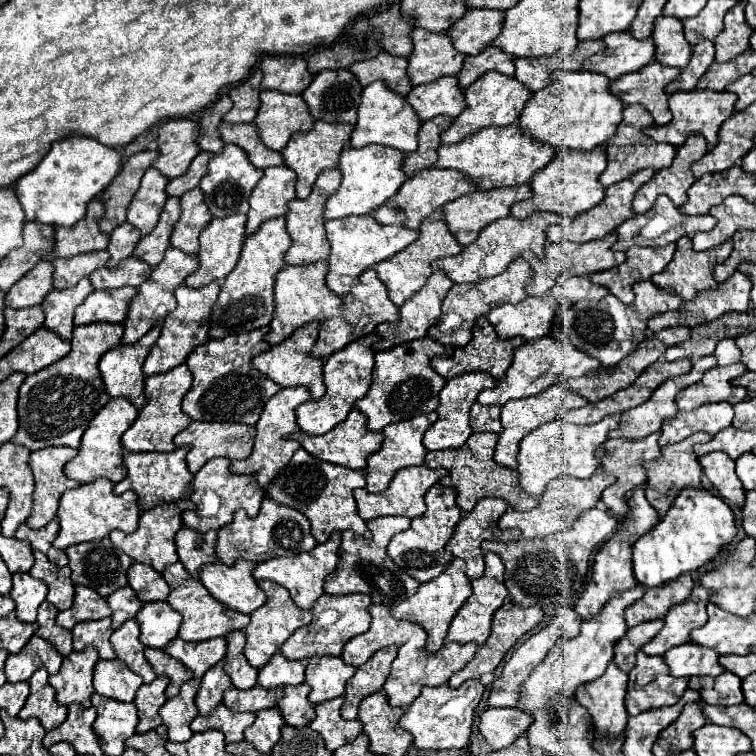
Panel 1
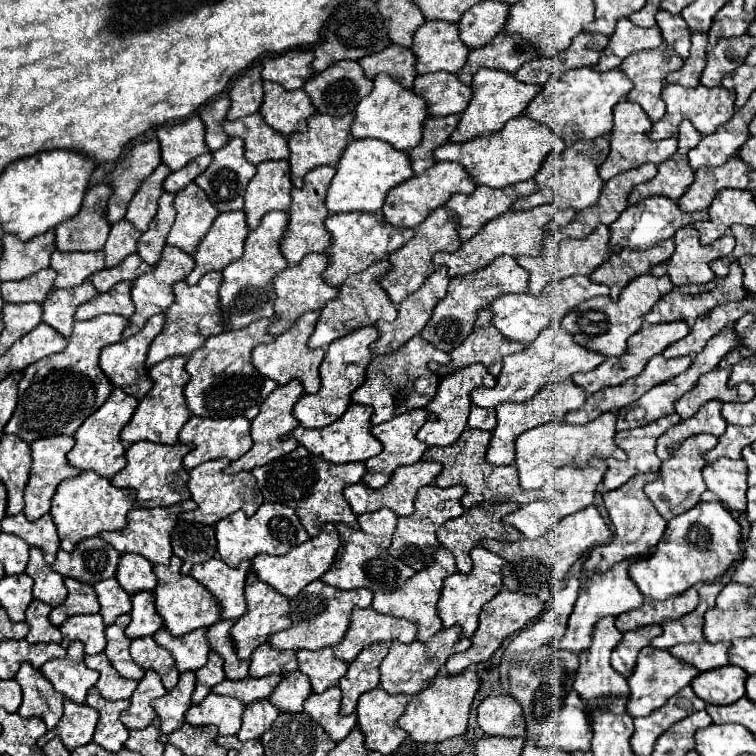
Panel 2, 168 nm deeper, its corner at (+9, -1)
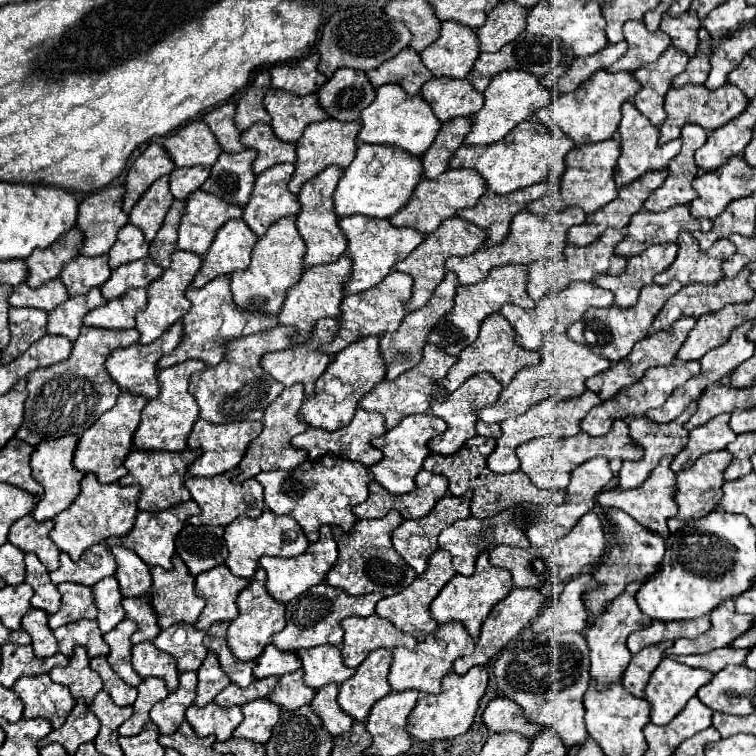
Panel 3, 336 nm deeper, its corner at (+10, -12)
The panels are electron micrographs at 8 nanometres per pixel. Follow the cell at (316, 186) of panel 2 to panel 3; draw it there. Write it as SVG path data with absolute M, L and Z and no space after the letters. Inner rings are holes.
M338 166L326 168L324 172L314 176L312 180L308 180L298 194L300 212L296 216L296 228L298 228L298 232L306 244L306 254L304 254L306 266L318 266L318 264L334 262L346 250L346 238L342 236L342 230L338 228L338 216L334 216L334 210L330 204L330 196L334 194L334 188L336 188L340 176L342 176L342 170Z

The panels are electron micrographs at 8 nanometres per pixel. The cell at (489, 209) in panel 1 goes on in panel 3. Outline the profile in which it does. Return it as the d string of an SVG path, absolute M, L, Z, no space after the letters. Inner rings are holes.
M540 182L536 186L528 186L524 190L506 194L506 196L486 192L474 208L458 210L456 216L466 218L468 222L476 224L478 228L482 228L488 234L488 238L484 240L482 246L494 246L506 238L512 216L516 216L520 210L524 210L528 206L528 202L542 198L546 194L546 190L548 190L548 186L544 182Z

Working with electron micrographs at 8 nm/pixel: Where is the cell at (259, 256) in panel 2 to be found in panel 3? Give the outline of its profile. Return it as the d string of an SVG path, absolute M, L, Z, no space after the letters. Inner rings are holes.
M286 216L274 222L268 232L258 238L258 242L252 248L252 262L246 270L238 270L230 274L230 286L234 304L240 310L248 312L262 312L262 314L278 314L282 308L282 302L286 298L286 290L298 282L298 278L304 272L302 256L304 256L304 242L296 230L296 218Z

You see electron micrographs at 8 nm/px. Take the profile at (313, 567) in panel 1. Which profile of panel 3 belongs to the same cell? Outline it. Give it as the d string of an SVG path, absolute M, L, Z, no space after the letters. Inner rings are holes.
M322 526L320 540L316 544L310 544L304 554L300 554L296 558L270 558L270 556L260 558L260 566L266 570L266 590L276 602L288 604L296 596L304 594L308 588L324 582L324 578L330 572L330 568L334 566L336 558L338 558L338 548L336 548L336 542L332 536L332 528Z

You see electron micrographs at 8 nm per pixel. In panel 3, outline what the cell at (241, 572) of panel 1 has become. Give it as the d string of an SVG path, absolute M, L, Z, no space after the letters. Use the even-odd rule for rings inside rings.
M226 566L202 572L196 578L196 594L206 600L206 606L196 628L206 632L214 622L232 622L238 616L236 598L248 584L250 580L234 576Z

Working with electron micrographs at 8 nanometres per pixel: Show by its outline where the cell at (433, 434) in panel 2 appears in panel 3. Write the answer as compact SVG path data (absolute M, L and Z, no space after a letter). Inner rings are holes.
M474 374L474 376L470 376L458 390L450 392L444 402L432 400L430 414L442 418L442 420L448 424L448 428L446 428L444 434L440 434L440 436L436 436L436 438L432 438L432 440L428 442L430 452L434 452L434 454L444 454L444 456L446 456L446 454L454 454L466 440L470 440L472 436L476 436L476 420L478 420L476 408L494 404L496 398L500 396L500 392L502 392L502 386L494 380L494 376L490 376L490 374Z

